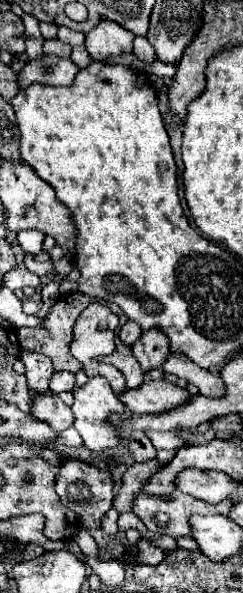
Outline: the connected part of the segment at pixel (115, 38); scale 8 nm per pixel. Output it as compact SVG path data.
M99 22L85 40L85 48L91 54L93 62L107 64L109 56L129 54L133 50L133 34L119 24Z

